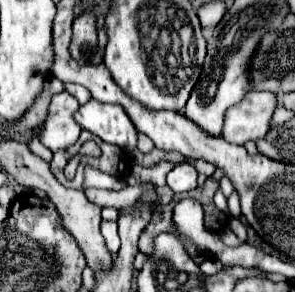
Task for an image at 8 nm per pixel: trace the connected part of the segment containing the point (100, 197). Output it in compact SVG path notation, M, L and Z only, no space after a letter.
M145 182L137 184L137 186L129 186L129 188L123 188L123 190L97 190L97 188L87 188L85 190L85 196L89 202L97 204L97 206L113 206L117 210L125 208L125 206L131 206L135 200L137 200L137 192L141 192L141 188Z

